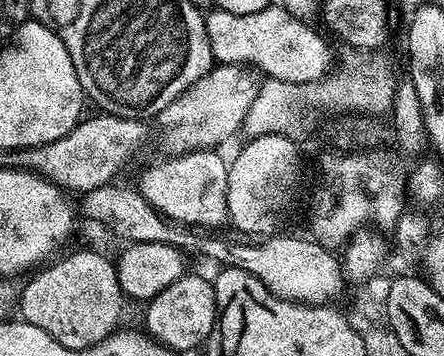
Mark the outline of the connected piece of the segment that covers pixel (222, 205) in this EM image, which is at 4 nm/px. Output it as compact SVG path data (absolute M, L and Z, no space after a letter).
M207 148L183 153L182 158L162 158L142 174L140 191L165 219L189 226L214 228L228 218L228 162L218 152Z

